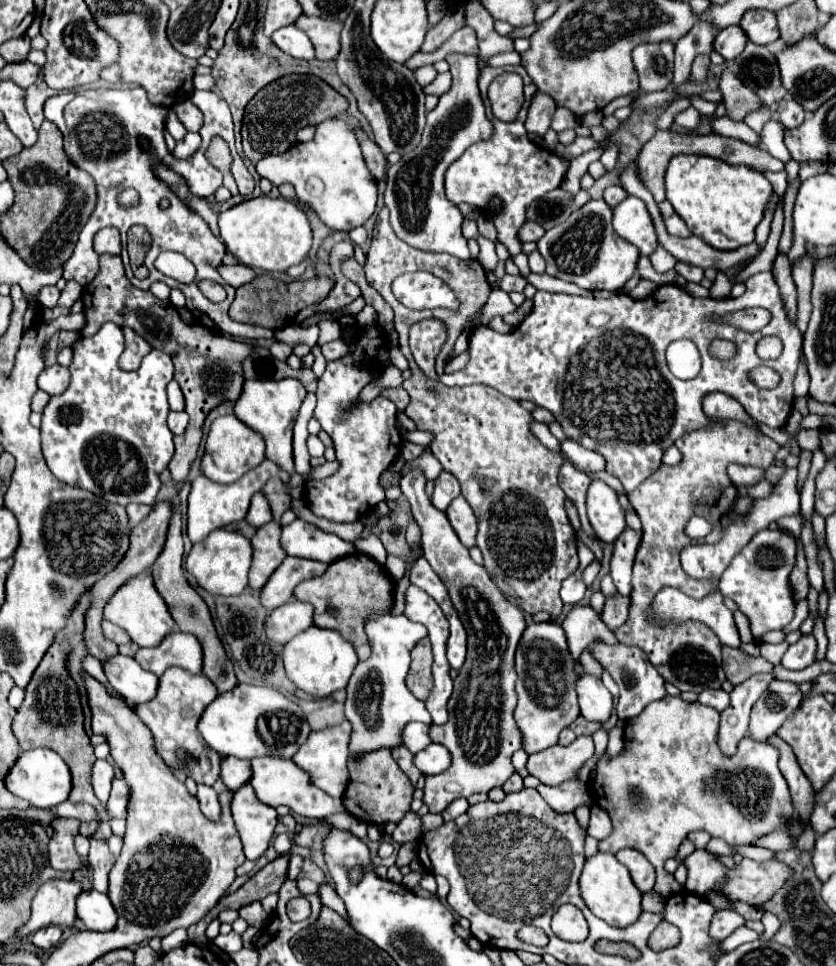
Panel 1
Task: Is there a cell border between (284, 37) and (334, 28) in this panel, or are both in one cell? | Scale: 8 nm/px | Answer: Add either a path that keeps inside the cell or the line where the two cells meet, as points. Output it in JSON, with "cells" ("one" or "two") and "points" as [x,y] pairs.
{"cells":"two","points":[[295,24],[295,26],[298,26],[303,32],[305,32],[305,34],[307,34],[309,40],[311,40],[311,42],[313,43],[316,59]]}

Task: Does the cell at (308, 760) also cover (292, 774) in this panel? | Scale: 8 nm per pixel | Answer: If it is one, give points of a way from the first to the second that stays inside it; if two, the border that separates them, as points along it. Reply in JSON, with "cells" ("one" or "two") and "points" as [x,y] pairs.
{"cells":"two","points":[[293,759],[303,770],[310,774],[311,780],[314,785],[317,785],[317,788],[320,788],[324,793],[333,798],[343,799]]}

